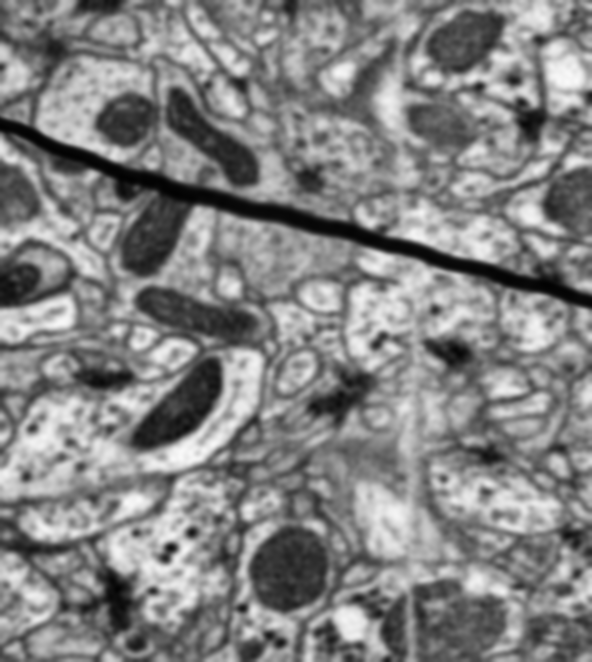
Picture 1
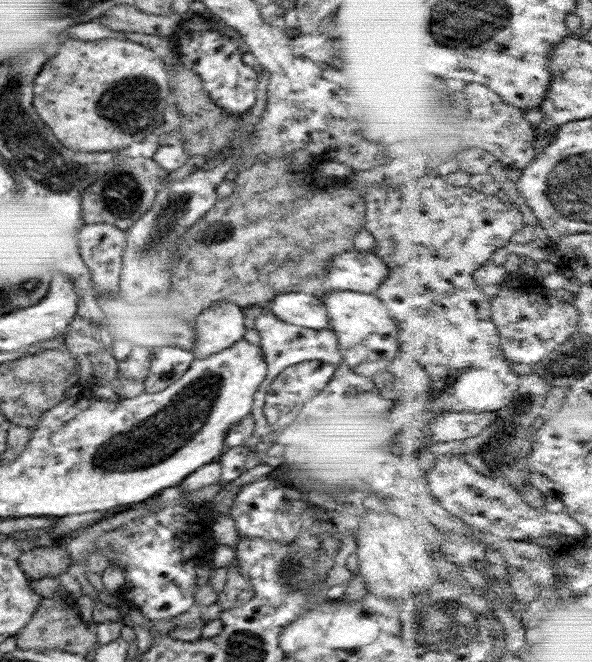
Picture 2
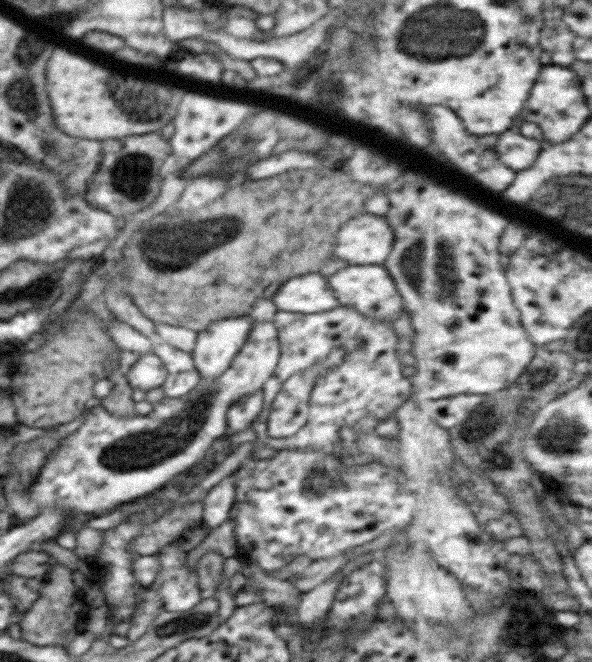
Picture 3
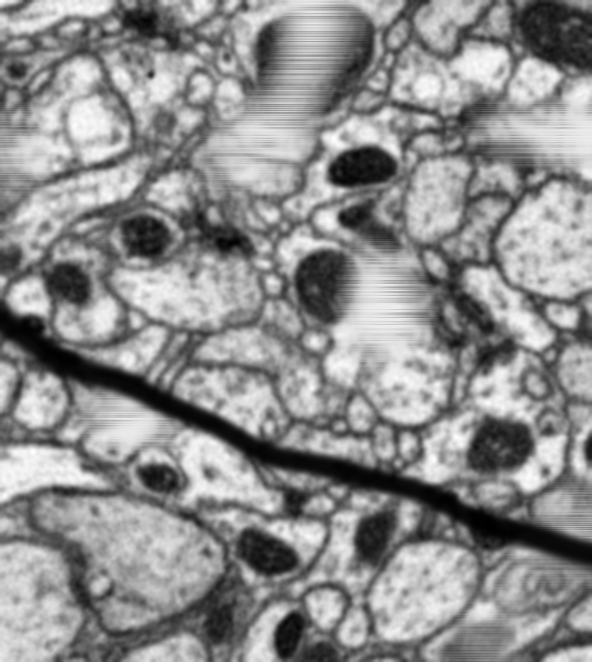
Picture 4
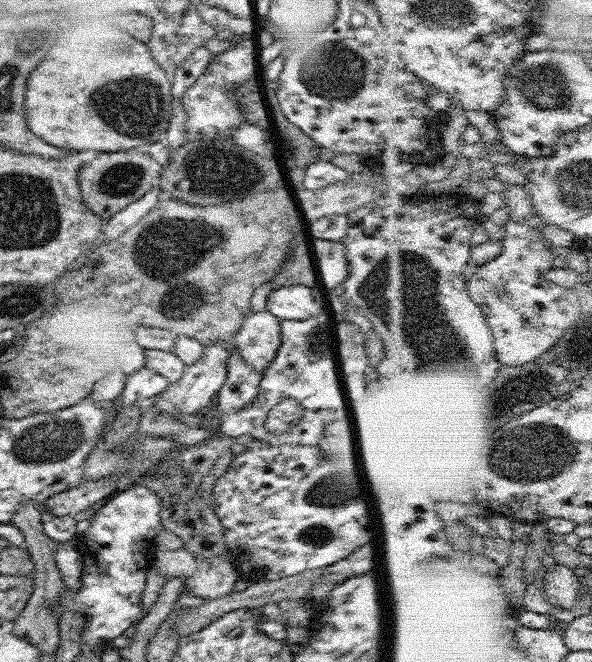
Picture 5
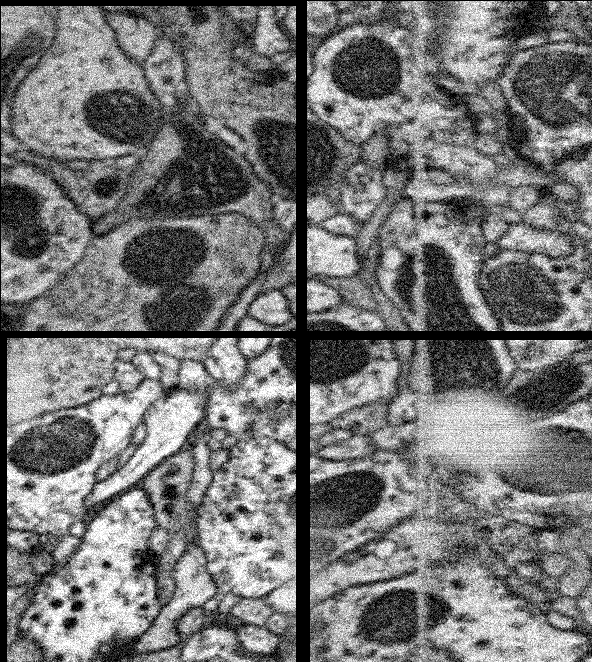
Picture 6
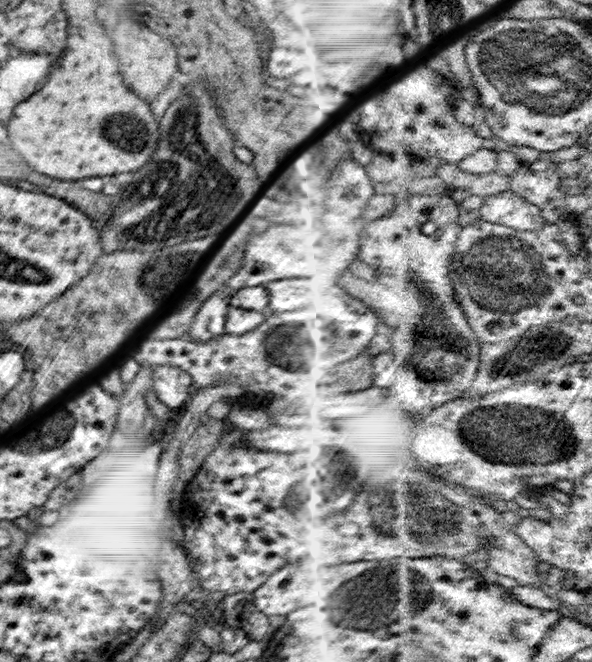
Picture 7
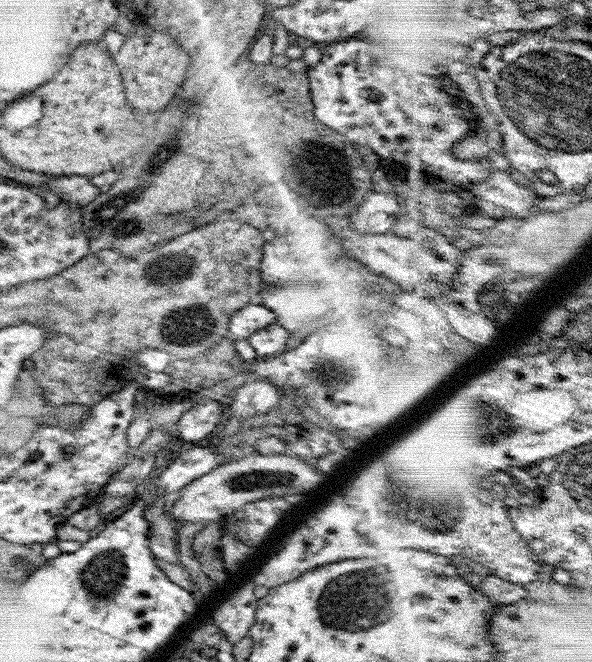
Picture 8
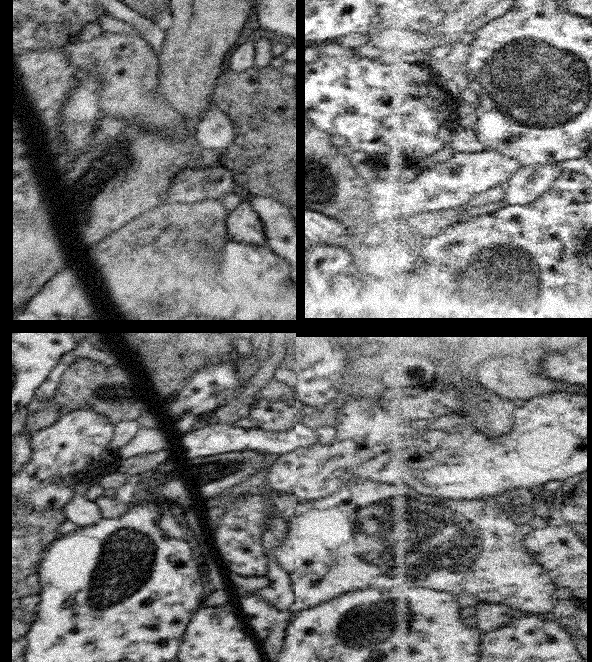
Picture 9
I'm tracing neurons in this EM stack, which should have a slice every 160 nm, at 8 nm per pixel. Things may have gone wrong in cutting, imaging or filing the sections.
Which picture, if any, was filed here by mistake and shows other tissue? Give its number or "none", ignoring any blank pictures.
4

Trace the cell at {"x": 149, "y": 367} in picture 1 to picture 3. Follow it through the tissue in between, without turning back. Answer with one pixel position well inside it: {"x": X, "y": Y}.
{"x": 183, "y": 377}

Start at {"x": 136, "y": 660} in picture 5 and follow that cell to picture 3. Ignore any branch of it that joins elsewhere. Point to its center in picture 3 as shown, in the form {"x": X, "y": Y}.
{"x": 222, "y": 540}

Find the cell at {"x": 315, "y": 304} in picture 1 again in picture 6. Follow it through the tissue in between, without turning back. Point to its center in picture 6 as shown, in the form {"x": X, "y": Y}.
{"x": 271, "y": 308}

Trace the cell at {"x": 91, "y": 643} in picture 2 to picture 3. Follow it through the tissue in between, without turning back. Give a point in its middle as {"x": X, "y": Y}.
{"x": 51, "y": 621}

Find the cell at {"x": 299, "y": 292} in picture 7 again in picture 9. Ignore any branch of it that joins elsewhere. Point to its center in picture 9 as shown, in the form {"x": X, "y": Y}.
{"x": 258, "y": 268}

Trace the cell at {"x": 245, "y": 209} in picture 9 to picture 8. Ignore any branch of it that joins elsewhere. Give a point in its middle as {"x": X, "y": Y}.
{"x": 286, "y": 261}

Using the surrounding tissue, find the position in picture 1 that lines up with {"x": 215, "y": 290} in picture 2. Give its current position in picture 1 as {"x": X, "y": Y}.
{"x": 222, "y": 272}

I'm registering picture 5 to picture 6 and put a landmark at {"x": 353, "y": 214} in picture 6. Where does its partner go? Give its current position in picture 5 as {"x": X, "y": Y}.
{"x": 325, "y": 216}

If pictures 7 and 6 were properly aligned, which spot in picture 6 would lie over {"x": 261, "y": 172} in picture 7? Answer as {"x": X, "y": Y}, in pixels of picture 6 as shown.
{"x": 250, "y": 156}

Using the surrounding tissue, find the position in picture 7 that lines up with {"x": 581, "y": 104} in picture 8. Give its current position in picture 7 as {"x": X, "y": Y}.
{"x": 558, "y": 75}

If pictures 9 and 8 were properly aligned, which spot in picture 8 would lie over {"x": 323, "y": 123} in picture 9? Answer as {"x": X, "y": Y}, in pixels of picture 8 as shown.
{"x": 344, "y": 129}

